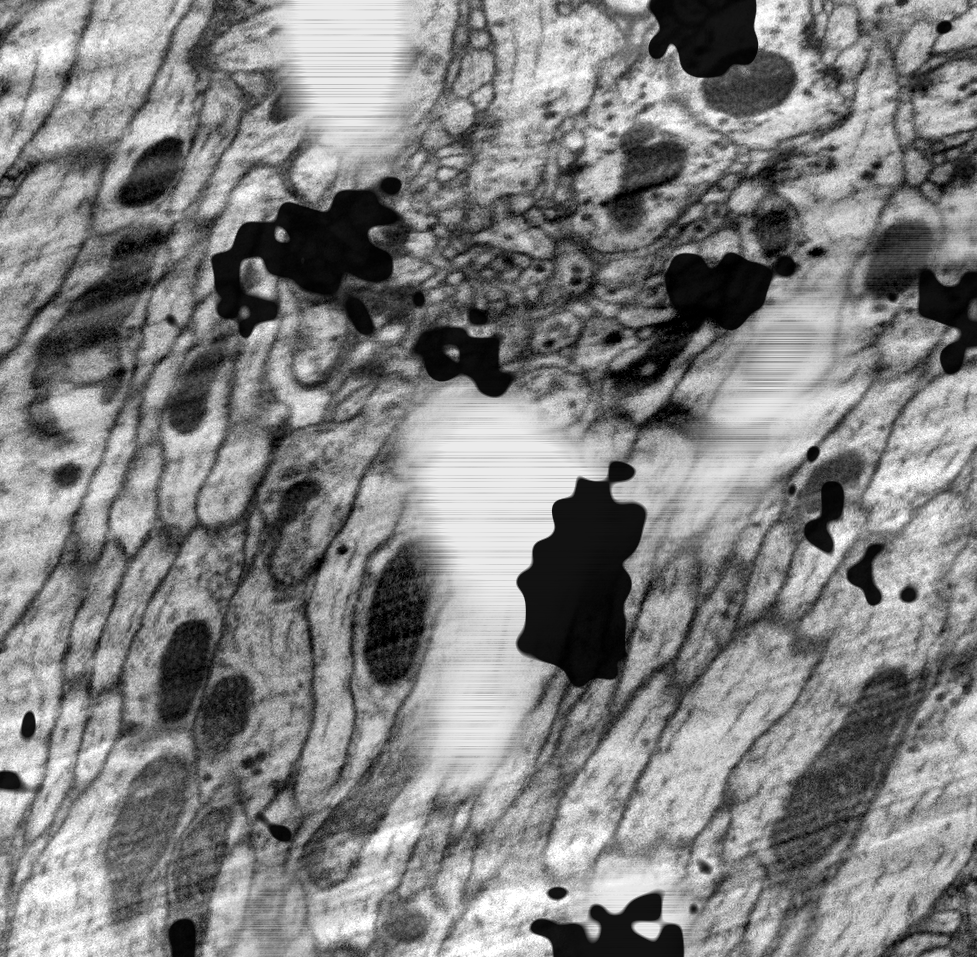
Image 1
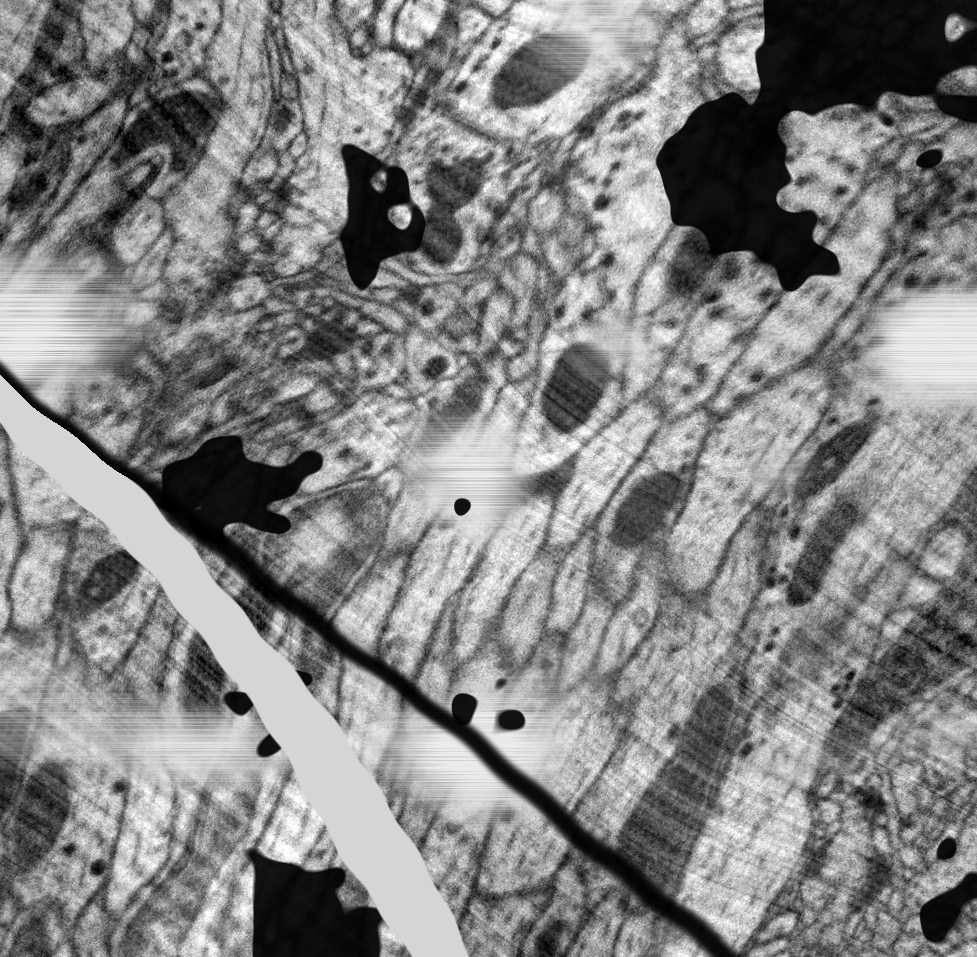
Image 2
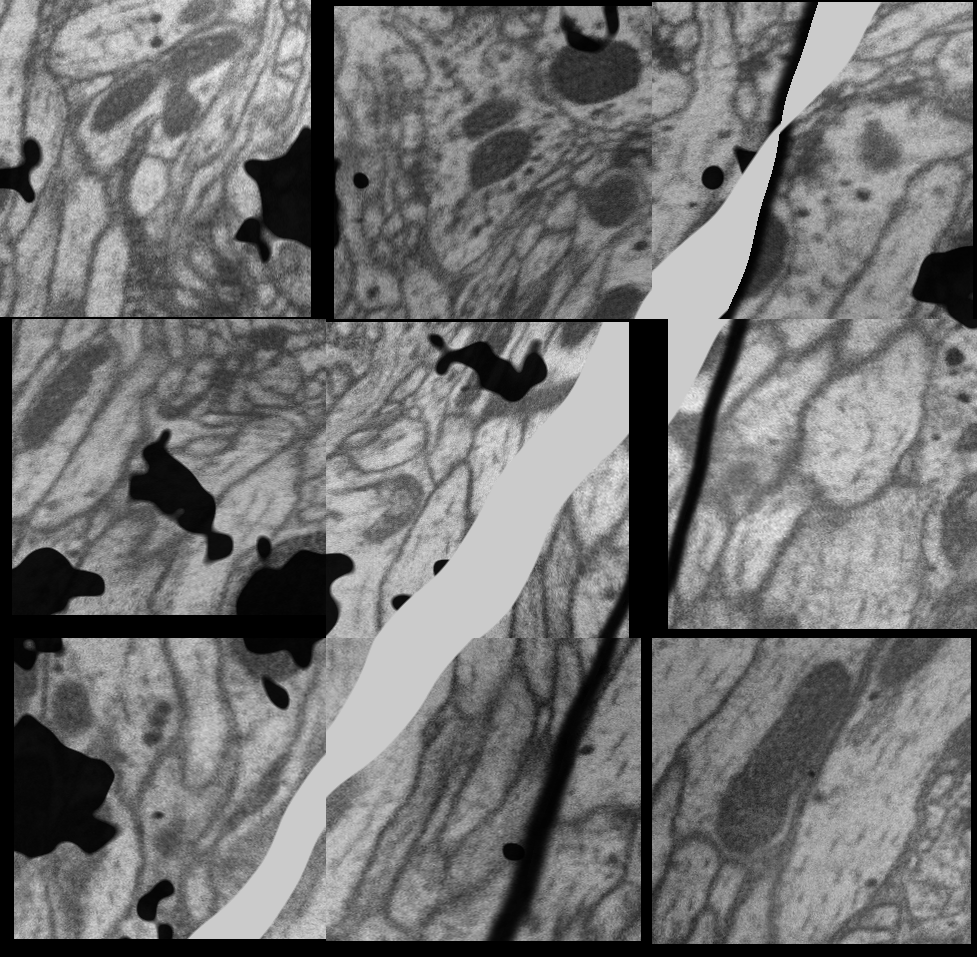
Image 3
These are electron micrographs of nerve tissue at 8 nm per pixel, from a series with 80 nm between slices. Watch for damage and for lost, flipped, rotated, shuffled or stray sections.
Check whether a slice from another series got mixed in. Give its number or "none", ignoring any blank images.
none

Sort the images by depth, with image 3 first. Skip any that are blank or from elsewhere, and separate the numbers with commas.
3, 1, 2

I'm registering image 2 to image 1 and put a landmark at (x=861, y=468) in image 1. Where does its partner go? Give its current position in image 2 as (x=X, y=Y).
(x=675, y=489)

